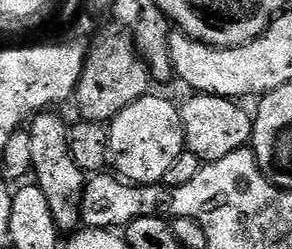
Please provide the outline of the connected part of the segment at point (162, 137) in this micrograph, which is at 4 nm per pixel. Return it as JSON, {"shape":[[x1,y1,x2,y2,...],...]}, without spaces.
{"shape":[[155,93,144,95,134,101,134,105,122,109,122,113,118,113,112,120,108,136,114,167,116,163,115,174,129,183,159,184,186,150,180,107]]}

